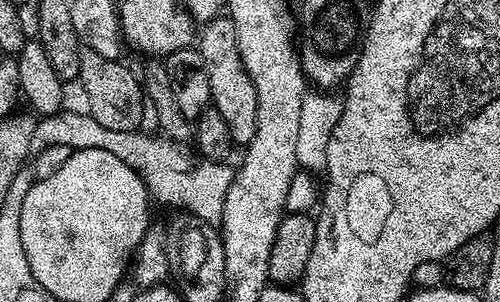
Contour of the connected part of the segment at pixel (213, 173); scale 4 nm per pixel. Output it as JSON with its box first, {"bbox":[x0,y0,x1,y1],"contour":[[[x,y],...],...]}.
{"bbox":[30,110,234,224],"contour":[[[61,110],[58,113],[43,115],[36,121],[34,133],[30,136],[30,155],[34,156],[38,152],[44,151],[52,145],[64,146],[69,150],[85,150],[86,148],[99,148],[112,155],[112,150],[116,150],[118,160],[126,164],[131,170],[140,175],[144,181],[144,187],[148,190],[149,199],[153,203],[161,202],[164,206],[177,206],[180,210],[189,210],[193,219],[219,224],[222,220],[222,210],[226,200],[226,192],[232,183],[234,173],[233,167],[224,162],[210,162],[207,160],[197,161],[197,166],[188,159],[187,149],[182,148],[181,143],[174,142],[170,138],[157,136],[151,138],[148,134],[140,134],[136,130],[123,130],[114,132],[112,128],[105,128],[98,120],[94,120],[91,114],[82,111],[74,112],[72,110]]]}

